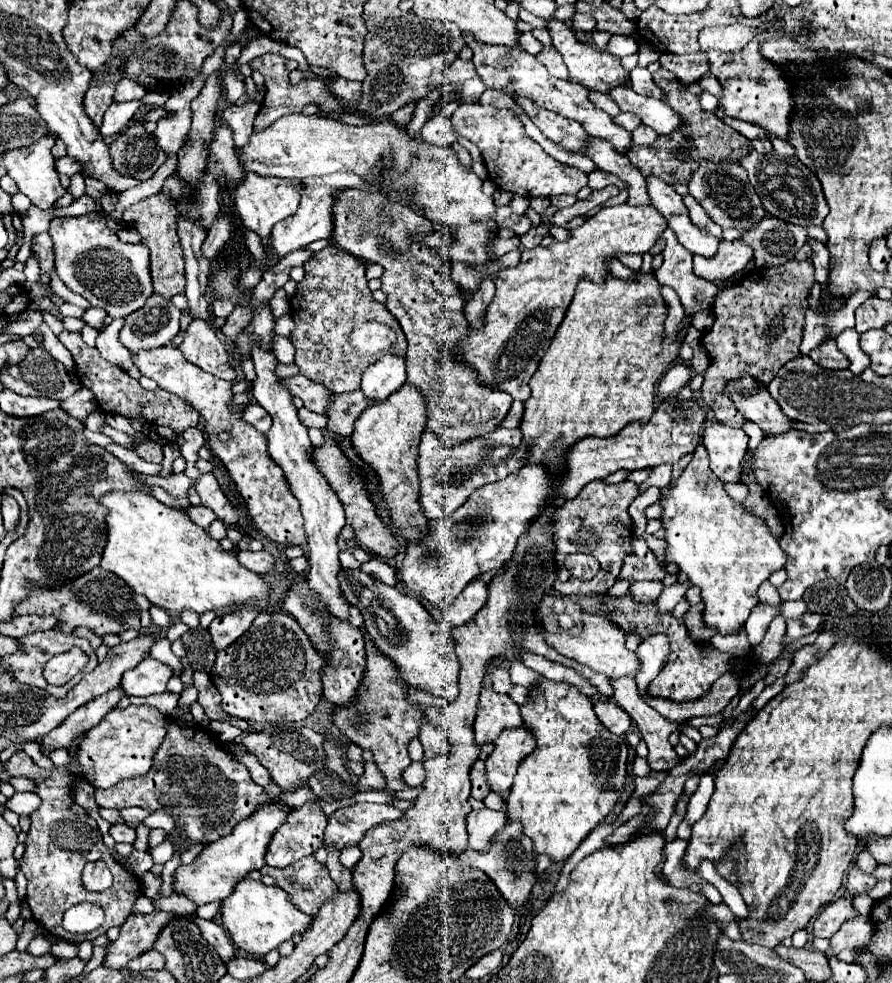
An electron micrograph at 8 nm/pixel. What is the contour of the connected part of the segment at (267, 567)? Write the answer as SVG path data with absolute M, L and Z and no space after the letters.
M261 549L257 553L253 553L253 551L239 551L237 559L239 559L239 563L243 567L247 567L253 573L267 573L267 571L271 571L275 567L275 557L269 551L265 551L265 549Z

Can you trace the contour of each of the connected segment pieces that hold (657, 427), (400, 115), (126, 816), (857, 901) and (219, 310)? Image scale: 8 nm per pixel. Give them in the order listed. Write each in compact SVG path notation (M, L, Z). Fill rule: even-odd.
M677 395L667 397L659 401L653 417L645 427L639 427L637 423L629 423L625 429L619 431L619 435L599 439L599 437L587 437L581 439L581 443L573 445L573 451L569 451L569 475L565 475L565 487L561 487L563 499L573 499L579 495L579 491L593 479L605 479L607 475L615 473L617 469L643 469L643 467L657 467L661 463L677 463L683 453L693 453L699 437L701 437L701 423L705 421L705 409L689 399L679 399Z
M409 103L409 105L405 105L401 111L395 111L391 117L393 117L393 121L397 123L397 125L401 125L401 127L405 127L409 121L411 121L411 115L413 115L413 109L415 109L415 103Z
M129 807L129 809L121 809L121 819L125 821L125 825L129 825L131 829L135 829L149 813L141 807Z
M860 895L855 897L853 901L853 905L860 914L869 916L874 901L867 895Z
M215 299L213 301L213 313L217 317L227 317L233 309L235 309L235 305L229 299Z

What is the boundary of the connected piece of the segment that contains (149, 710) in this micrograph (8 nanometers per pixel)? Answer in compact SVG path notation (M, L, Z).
M129 705L127 709L115 707L101 719L97 727L85 733L81 739L75 759L81 777L95 789L113 787L121 779L143 777L151 769L151 757L165 737L165 717L149 705Z

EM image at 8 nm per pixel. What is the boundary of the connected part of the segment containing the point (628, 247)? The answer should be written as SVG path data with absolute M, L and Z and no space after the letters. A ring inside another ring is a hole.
M623 203L617 207L603 207L577 227L565 243L555 241L549 249L525 249L521 253L521 263L513 269L501 269L501 279L495 279L497 293L487 307L481 331L473 331L457 349L443 349L439 363L447 367L457 353L461 361L477 369L487 387L507 391L519 401L529 399L529 379L561 325L581 277L591 275L593 283L603 285L609 273L609 257L617 253L649 251L665 225L665 217L655 207L629 207Z

